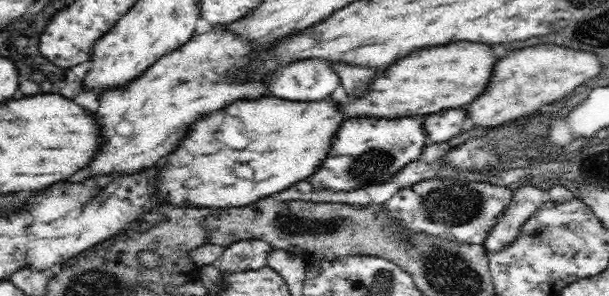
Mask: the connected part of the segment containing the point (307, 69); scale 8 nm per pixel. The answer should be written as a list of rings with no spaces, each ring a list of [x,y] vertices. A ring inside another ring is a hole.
[[[323,59],[295,61],[267,77],[267,93],[291,101],[317,101],[339,87],[339,77]]]

